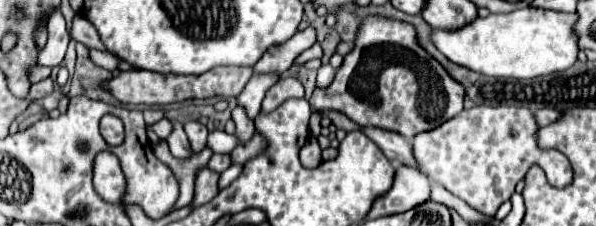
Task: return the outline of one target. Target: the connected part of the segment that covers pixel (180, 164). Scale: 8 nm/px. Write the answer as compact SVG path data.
M160 141L158 147L154 147L154 153L156 153L156 151L158 151L158 159L160 159L162 163L166 163L166 165L174 171L174 175L176 175L176 179L178 179L178 183L180 183L180 199L178 199L178 203L176 203L174 209L188 205L188 203L192 201L192 197L194 197L196 173L206 167L212 151L206 147L206 149L202 149L200 153L192 153L192 155L186 157L186 159L178 159L178 157L172 157L172 153L168 151L166 141Z

